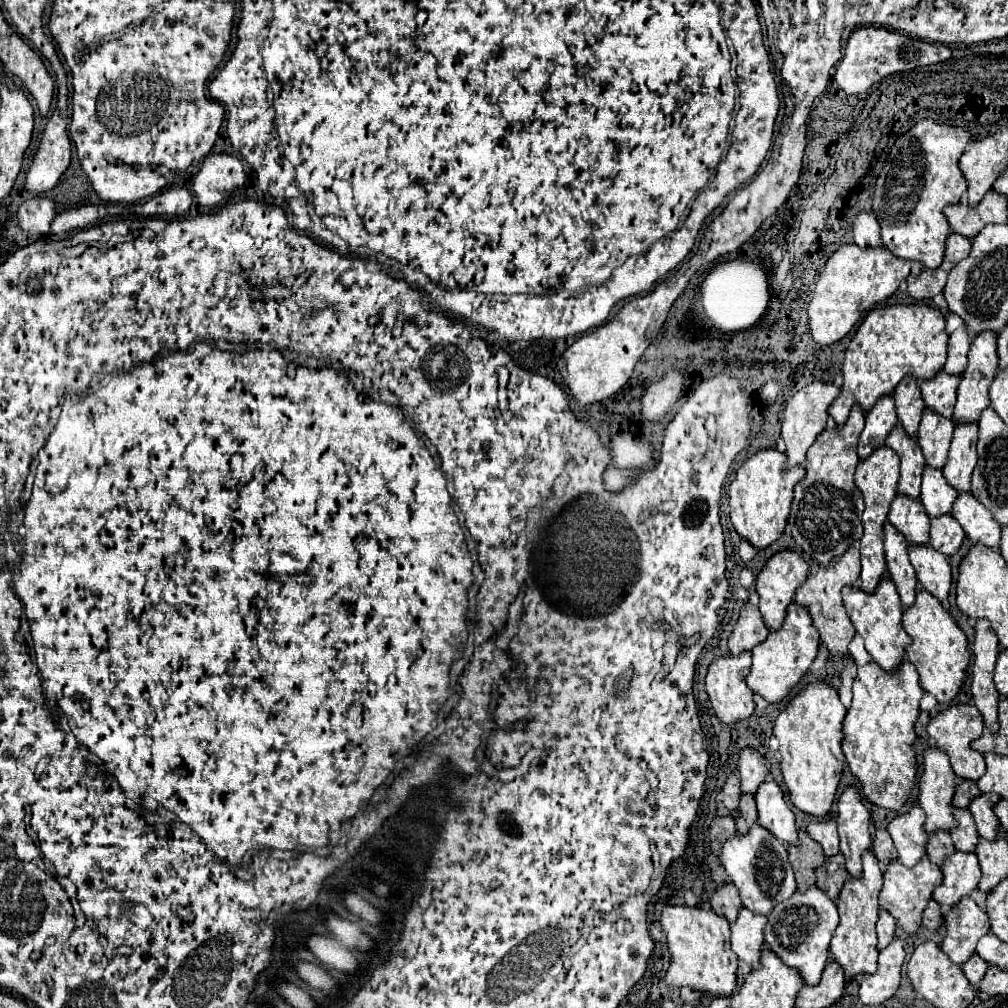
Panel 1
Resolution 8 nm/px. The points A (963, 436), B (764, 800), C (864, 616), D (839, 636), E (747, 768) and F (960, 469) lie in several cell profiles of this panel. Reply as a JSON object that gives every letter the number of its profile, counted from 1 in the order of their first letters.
{"A":1,"B":2,"C":3,"D":4,"E":5,"F":1}

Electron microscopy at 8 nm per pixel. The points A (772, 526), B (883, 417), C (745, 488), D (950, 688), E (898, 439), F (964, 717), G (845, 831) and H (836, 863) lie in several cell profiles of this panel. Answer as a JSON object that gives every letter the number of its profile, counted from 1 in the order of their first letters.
{"A":1,"B":2,"C":1,"D":3,"E":4,"F":5,"G":6,"H":7}

